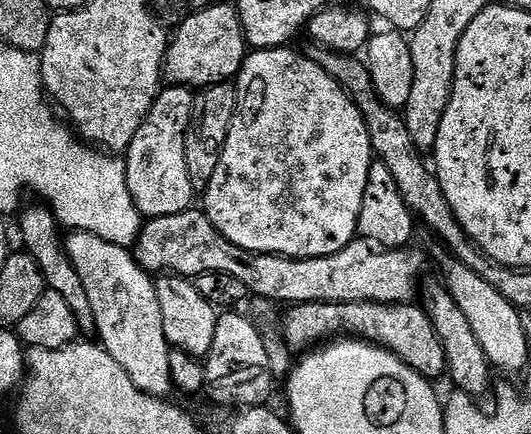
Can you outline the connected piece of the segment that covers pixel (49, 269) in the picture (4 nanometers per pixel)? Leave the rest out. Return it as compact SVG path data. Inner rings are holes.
M26 205L19 214L19 219L21 218L21 242L25 245L22 246L24 253L30 254L39 264L46 287L59 292L59 296L63 296L63 300L67 300L71 312L75 312L78 331L92 331L94 324L91 300L87 300L87 292L83 292L83 280L79 280L79 272L75 272L75 264L71 264L71 256L65 251L63 227L48 206L36 205Z

